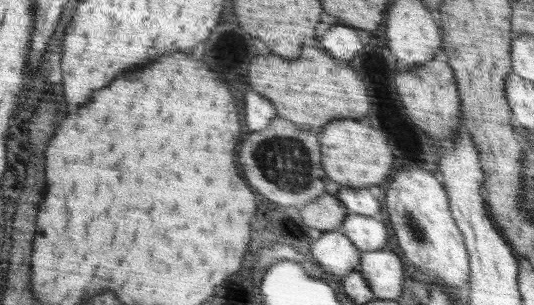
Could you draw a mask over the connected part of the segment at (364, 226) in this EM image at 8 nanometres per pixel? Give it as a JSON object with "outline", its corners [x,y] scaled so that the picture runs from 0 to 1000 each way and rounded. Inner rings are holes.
{"outline":[[[652,705],[637,751],[652,784],[661,787],[678,823],[715,816],[727,797],[727,757],[715,718],[700,718],[687,705]]]}

